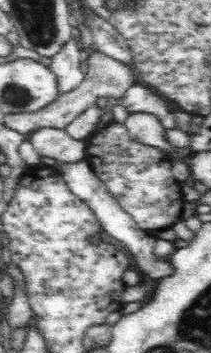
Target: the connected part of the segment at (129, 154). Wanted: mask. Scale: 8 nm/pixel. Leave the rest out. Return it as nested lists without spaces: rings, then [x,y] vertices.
[[[113,119],[86,140],[86,162],[106,184],[114,199],[128,212],[138,227],[149,233],[178,225],[186,213],[186,197],[182,183],[174,178],[171,157],[158,148],[148,147],[130,137],[126,125]]]

